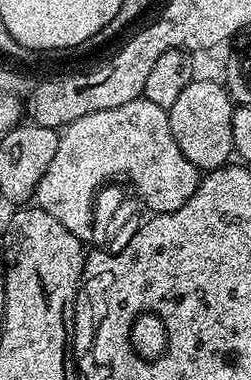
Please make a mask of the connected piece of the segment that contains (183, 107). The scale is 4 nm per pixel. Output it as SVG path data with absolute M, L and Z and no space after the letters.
M195 78L184 88L183 93L176 98L170 109L169 130L173 140L180 147L181 153L199 171L207 172L212 169L225 167L233 155L232 114L235 105L228 91L218 81Z

